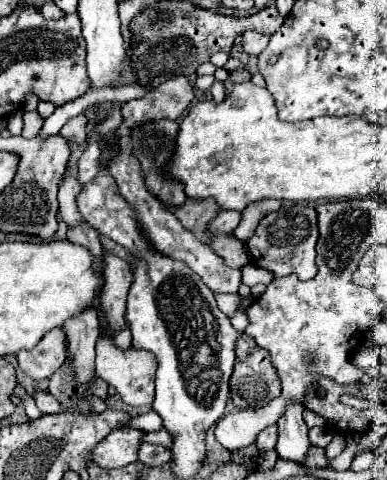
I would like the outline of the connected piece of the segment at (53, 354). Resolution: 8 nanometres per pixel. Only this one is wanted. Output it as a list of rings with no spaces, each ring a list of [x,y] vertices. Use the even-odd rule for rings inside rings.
[[[62,327],[48,331],[34,349],[20,351],[16,359],[20,369],[34,381],[50,379],[50,375],[66,361],[66,335]]]

